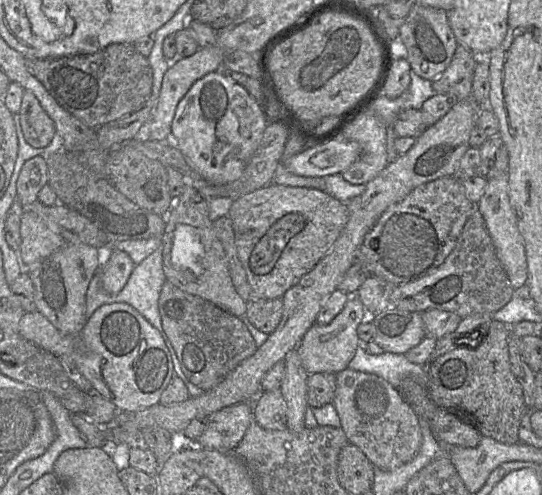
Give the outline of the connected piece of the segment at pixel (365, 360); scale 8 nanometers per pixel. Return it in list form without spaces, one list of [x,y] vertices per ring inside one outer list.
[[[361,344],[348,364],[348,368],[378,375],[395,388],[398,388],[405,376],[414,377],[422,386],[428,386],[429,374],[425,365],[410,362],[405,354],[383,352],[373,355]]]

